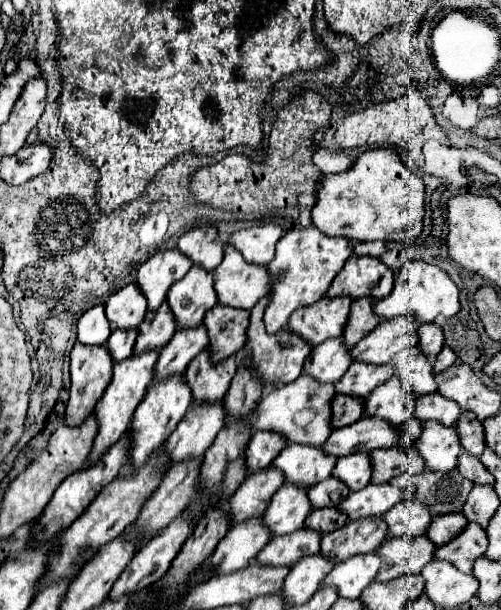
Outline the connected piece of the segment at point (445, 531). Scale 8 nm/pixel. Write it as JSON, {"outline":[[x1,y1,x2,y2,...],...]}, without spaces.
{"outline":[[457,512,457,514,447,514,441,518,433,518,431,526,429,526,429,538,441,546,447,544,449,540,453,540,457,534,461,534,461,530,467,526,467,518,465,514]]}

